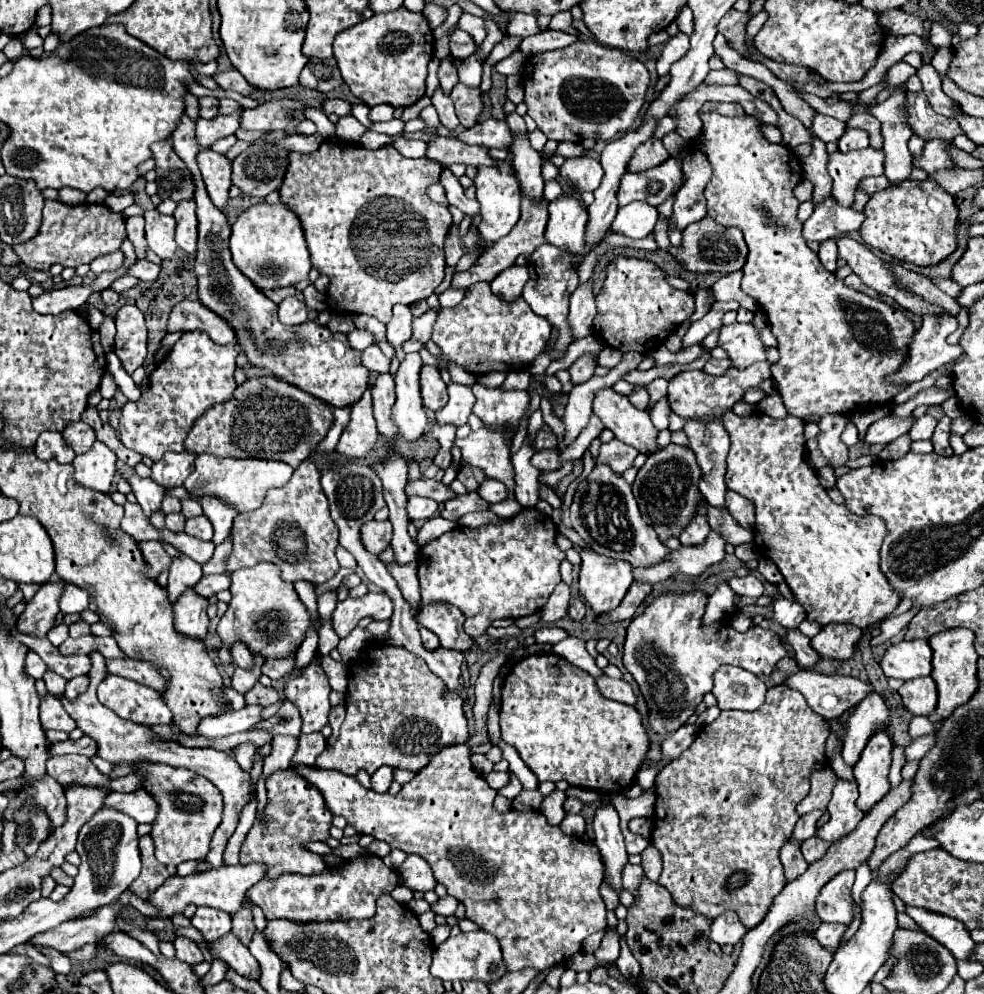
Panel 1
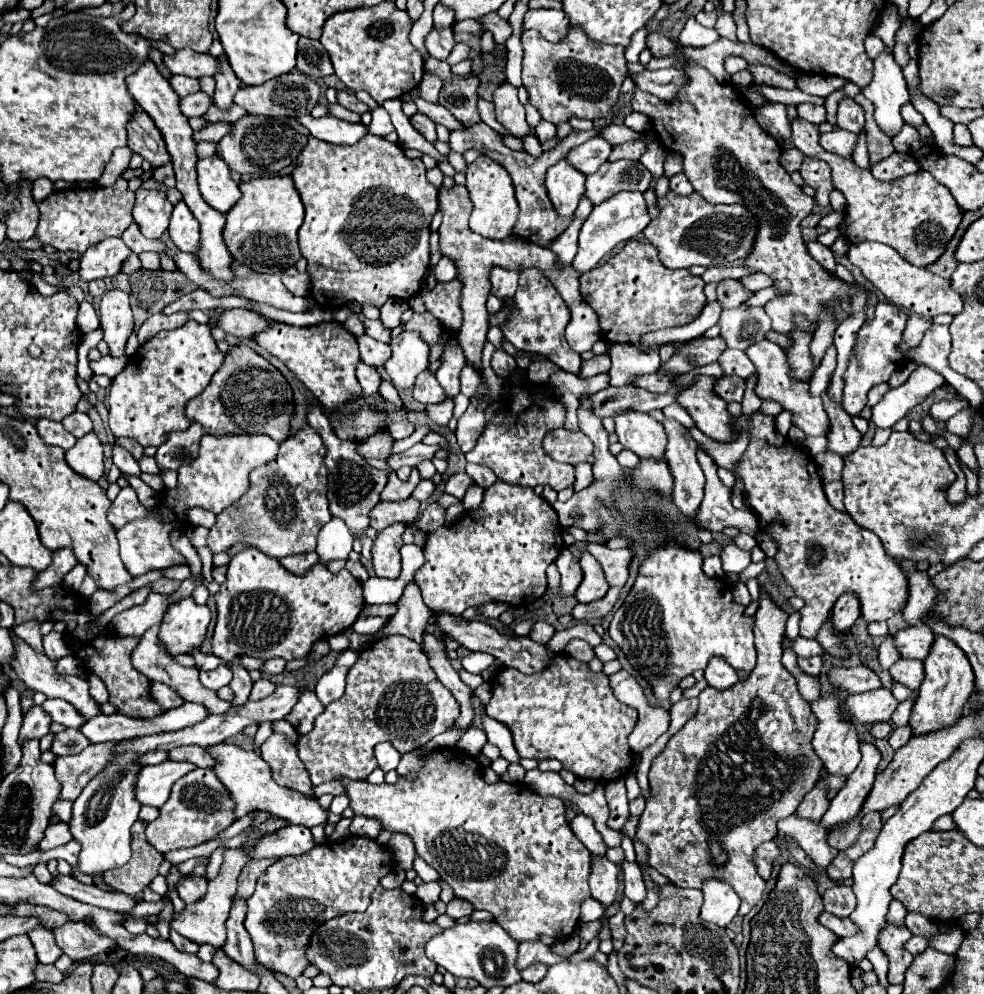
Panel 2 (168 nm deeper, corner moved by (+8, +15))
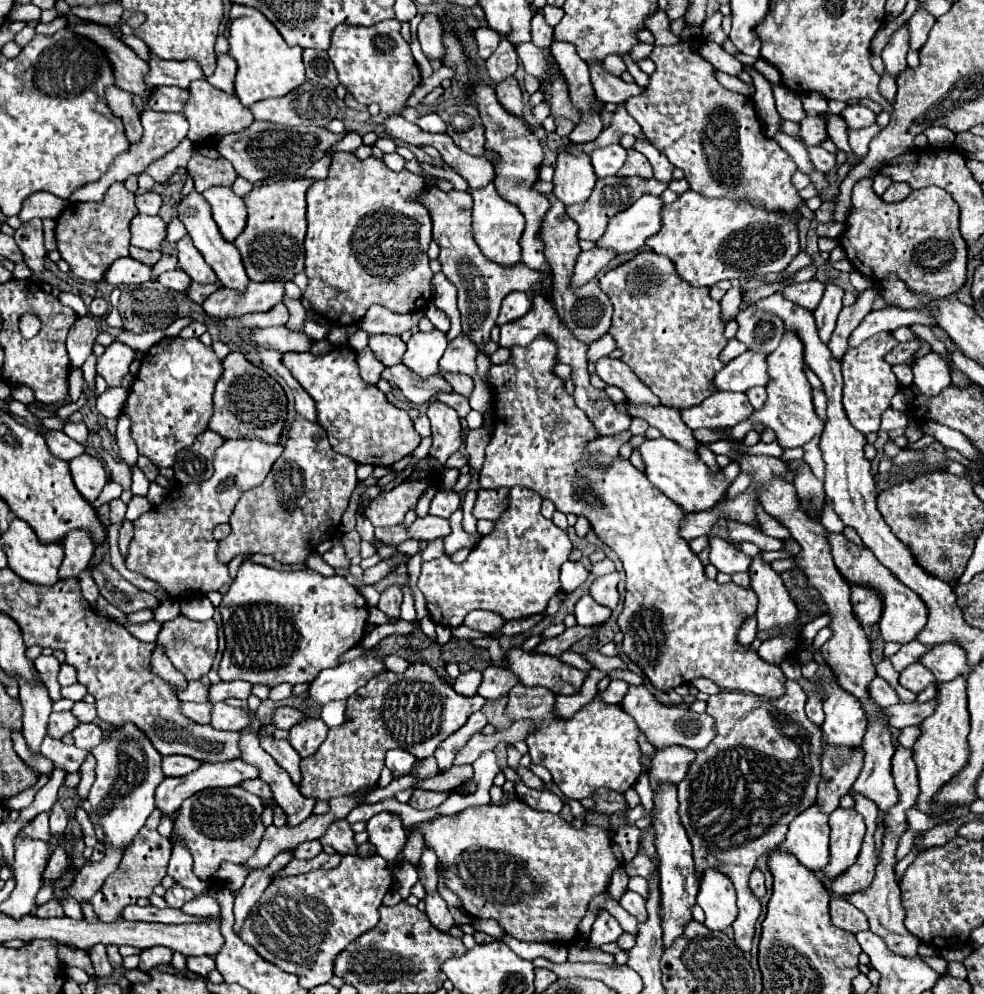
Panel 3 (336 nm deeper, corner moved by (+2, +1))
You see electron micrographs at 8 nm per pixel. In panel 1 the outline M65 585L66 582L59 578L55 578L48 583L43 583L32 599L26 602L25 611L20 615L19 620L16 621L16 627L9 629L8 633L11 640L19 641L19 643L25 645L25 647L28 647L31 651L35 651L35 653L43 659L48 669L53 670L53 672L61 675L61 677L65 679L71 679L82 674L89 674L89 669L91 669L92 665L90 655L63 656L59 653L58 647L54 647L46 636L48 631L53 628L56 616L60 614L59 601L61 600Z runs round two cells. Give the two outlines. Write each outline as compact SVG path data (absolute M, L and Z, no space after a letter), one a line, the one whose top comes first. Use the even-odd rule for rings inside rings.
M59 578L43 583L26 602L25 611L16 621L16 630L31 638L44 639L60 614L59 601L65 585L66 582Z
M16 627L9 629L8 633L11 640L19 641L19 643L28 647L31 651L35 651L43 659L47 668L61 675L61 677L71 679L82 674L89 674L89 669L91 669L92 665L90 655L63 656L59 653L58 647L54 647L47 636L44 639L31 638L16 630Z

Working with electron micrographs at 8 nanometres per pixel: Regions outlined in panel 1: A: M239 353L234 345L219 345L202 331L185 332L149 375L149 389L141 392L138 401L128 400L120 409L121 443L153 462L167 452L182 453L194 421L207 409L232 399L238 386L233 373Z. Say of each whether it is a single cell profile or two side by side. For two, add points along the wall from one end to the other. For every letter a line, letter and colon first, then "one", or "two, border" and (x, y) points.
A: one

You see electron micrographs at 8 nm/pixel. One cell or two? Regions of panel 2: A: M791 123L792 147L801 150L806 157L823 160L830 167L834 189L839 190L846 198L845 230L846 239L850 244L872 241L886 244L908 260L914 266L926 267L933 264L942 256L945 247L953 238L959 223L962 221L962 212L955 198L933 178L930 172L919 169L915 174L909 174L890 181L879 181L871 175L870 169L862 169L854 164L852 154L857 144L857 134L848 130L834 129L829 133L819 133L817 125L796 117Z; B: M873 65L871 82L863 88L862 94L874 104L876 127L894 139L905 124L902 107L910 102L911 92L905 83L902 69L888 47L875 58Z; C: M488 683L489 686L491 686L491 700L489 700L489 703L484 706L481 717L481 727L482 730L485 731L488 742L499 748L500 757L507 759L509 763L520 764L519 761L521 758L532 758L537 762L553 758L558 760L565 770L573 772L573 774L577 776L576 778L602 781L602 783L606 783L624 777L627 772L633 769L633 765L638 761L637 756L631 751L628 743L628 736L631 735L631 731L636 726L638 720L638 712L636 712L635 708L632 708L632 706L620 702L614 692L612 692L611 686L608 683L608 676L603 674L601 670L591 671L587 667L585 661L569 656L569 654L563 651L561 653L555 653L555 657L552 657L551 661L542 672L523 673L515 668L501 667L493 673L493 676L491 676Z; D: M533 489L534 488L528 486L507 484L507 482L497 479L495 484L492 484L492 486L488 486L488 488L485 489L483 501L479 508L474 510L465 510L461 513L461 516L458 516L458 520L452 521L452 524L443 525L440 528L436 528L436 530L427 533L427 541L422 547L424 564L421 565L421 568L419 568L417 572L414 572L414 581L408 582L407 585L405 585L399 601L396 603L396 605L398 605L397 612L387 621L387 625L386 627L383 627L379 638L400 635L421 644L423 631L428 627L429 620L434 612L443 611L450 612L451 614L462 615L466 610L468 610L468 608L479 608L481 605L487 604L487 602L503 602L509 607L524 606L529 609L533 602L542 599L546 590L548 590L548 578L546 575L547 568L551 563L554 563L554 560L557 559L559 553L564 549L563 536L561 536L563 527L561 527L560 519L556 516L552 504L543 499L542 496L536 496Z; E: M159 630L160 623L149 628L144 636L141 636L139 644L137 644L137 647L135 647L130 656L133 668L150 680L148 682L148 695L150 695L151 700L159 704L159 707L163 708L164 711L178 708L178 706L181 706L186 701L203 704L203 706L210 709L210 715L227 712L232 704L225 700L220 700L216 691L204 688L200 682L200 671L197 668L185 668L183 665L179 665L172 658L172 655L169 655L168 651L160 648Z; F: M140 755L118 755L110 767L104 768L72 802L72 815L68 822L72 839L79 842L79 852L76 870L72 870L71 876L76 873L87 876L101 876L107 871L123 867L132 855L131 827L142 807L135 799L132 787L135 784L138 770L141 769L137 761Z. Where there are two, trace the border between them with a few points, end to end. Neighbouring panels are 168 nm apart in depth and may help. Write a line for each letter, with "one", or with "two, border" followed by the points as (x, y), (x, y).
A: two, border (820, 134), (818, 143), (822, 147), (836, 155), (851, 159)
B: one
C: two, border (483, 712), (500, 721), (509, 730), (512, 743), (521, 757)
D: two, border (413, 581), (419, 589), (422, 601), (433, 612)
E: two, border (150, 681), (161, 681), (184, 700)
F: one

